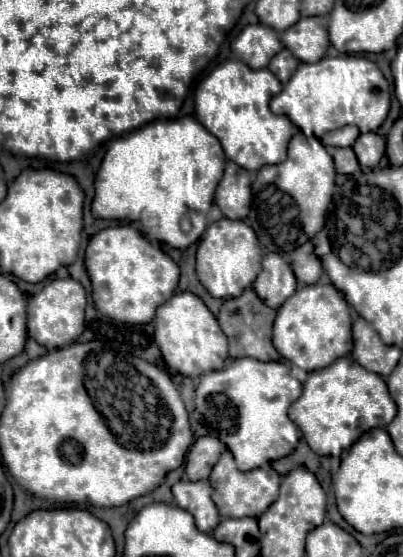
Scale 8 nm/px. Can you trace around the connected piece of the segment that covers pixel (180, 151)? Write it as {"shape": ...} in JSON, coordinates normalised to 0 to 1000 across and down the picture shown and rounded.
{"shape":[[[489,212],[370,219],[266,259],[236,320],[231,384],[241,391],[325,395],[365,427],[459,449],[514,409],[514,381],[553,302],[558,273],[548,255]]]}

